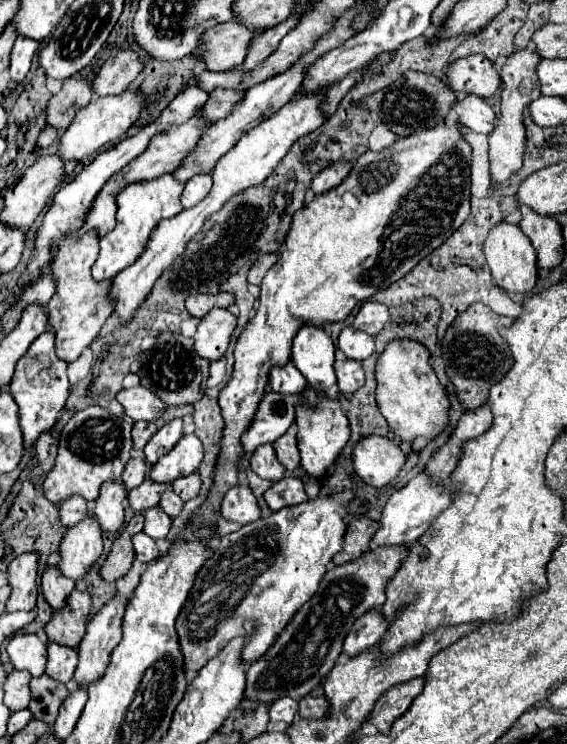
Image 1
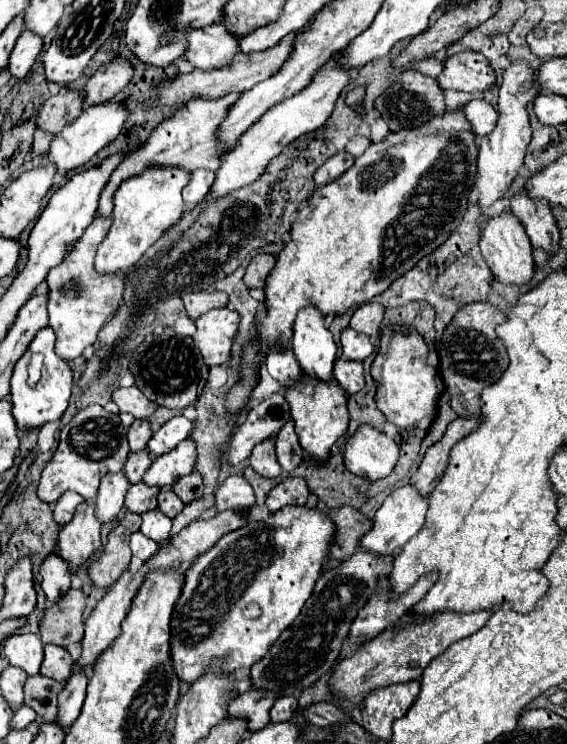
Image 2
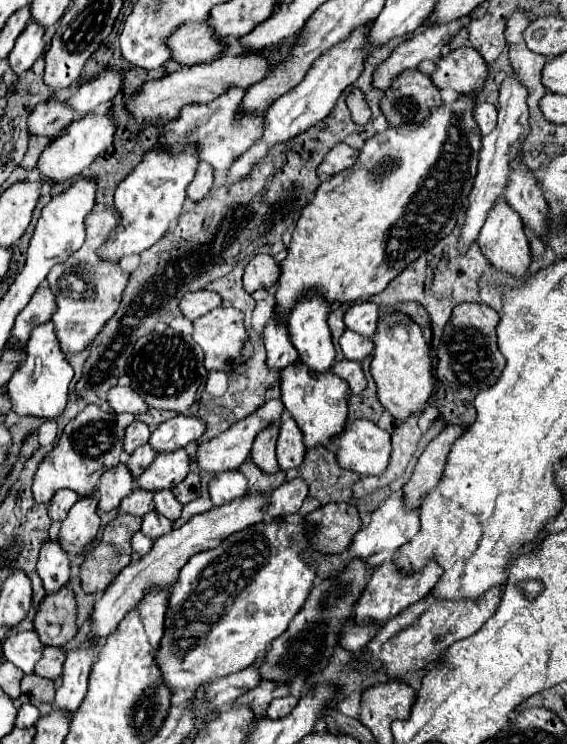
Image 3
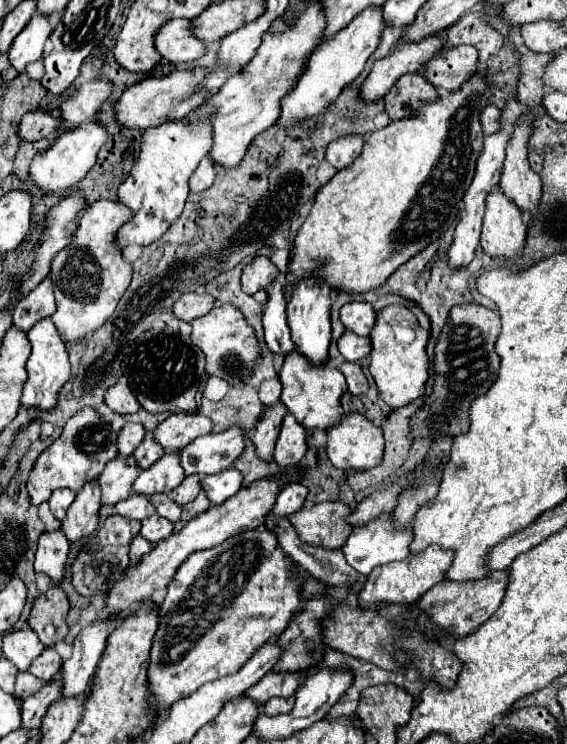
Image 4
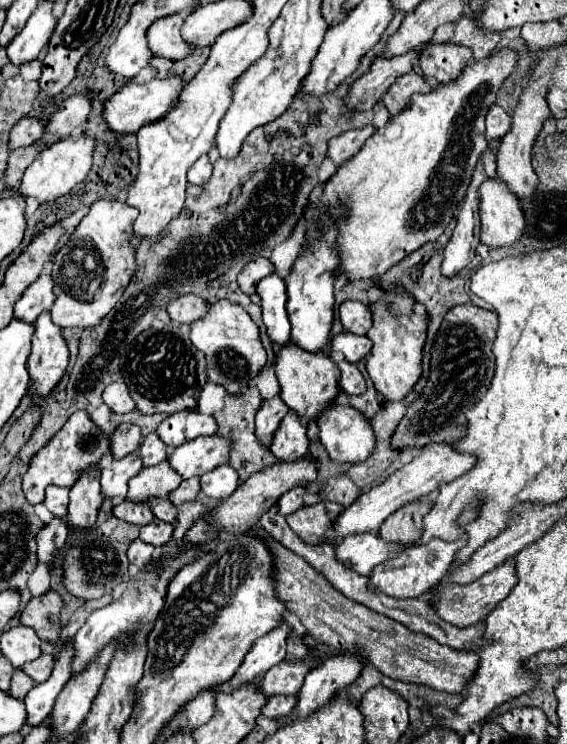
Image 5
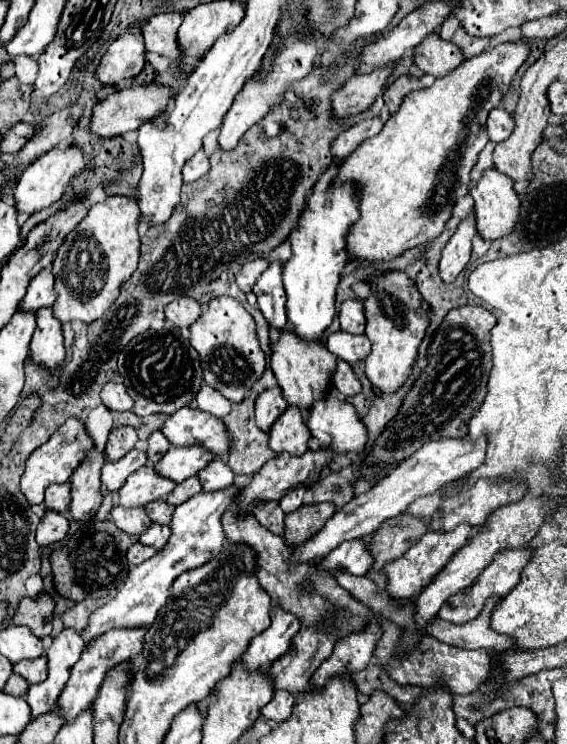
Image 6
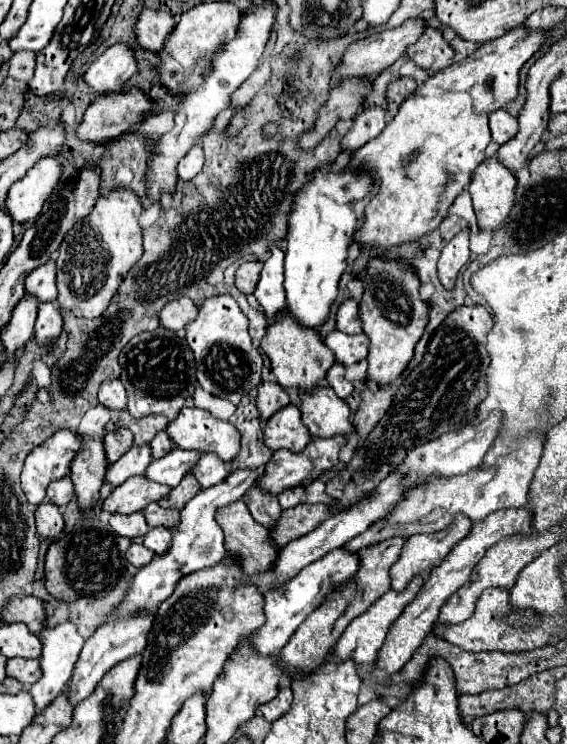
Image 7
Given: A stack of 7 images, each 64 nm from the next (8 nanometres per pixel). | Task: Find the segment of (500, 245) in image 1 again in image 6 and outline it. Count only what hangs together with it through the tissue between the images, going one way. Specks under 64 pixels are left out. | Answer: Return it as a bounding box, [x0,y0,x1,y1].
[470,168,520,240]

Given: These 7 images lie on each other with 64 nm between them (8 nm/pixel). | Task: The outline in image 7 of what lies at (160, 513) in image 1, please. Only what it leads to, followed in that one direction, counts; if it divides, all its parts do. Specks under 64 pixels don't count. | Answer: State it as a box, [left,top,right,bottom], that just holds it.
[144,528,172,556]

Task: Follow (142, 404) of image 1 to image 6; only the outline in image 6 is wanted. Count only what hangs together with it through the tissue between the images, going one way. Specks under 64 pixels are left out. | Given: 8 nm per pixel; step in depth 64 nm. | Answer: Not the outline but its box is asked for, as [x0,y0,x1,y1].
[100,382,134,412]

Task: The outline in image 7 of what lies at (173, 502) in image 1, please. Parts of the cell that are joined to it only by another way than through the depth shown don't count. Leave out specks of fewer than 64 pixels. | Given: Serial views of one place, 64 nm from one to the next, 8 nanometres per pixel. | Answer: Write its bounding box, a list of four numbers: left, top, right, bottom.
[144,502,178,530]

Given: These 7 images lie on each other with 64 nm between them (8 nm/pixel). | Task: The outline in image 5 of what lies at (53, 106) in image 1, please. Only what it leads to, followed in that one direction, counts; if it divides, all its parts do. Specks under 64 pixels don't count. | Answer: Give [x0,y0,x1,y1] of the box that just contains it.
[8,118,44,148]

